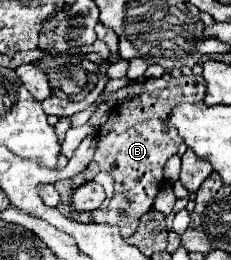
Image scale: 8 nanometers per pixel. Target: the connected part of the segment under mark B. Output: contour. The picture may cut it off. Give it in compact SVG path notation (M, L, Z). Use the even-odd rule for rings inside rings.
M180 76L180 78L158 78L158 80L146 80L142 82L144 92L128 102L122 102L120 106L112 108L110 118L104 122L104 126L98 130L98 148L88 164L86 170L82 170L78 176L56 182L56 188L60 192L60 204L58 210L64 216L76 218L80 222L106 222L106 224L116 224L120 226L120 234L124 238L132 236L138 228L140 216L148 212L154 204L154 198L158 190L164 184L164 166L170 156L178 152L178 146L182 144L180 134L168 126L168 112L172 112L172 104L182 104L182 102L200 102L204 100L206 84L202 76ZM98 172L110 172L116 180L116 198L110 200L110 204L104 210L94 210L94 212L76 212L72 208L72 192L90 182Z

